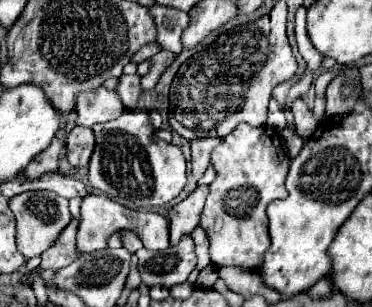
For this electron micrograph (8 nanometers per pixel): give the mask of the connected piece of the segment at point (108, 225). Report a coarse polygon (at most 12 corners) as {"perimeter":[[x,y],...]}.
{"perimeter":[[106,195],[82,197],[78,249],[107,248],[134,231],[146,249],[168,249],[168,219]]}

